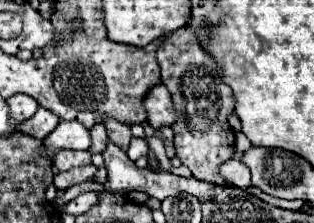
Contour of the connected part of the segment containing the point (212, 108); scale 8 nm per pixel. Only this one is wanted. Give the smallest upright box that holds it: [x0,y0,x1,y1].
[157,27,235,185]

